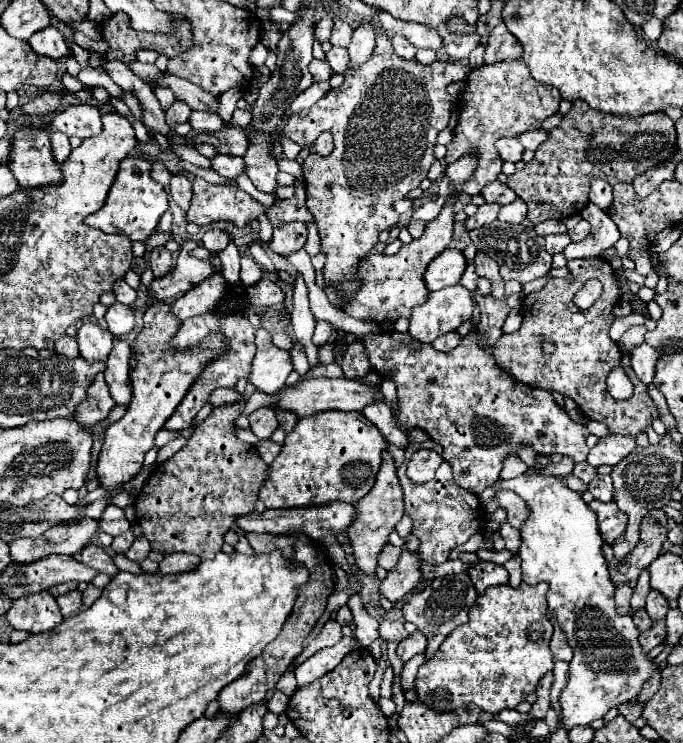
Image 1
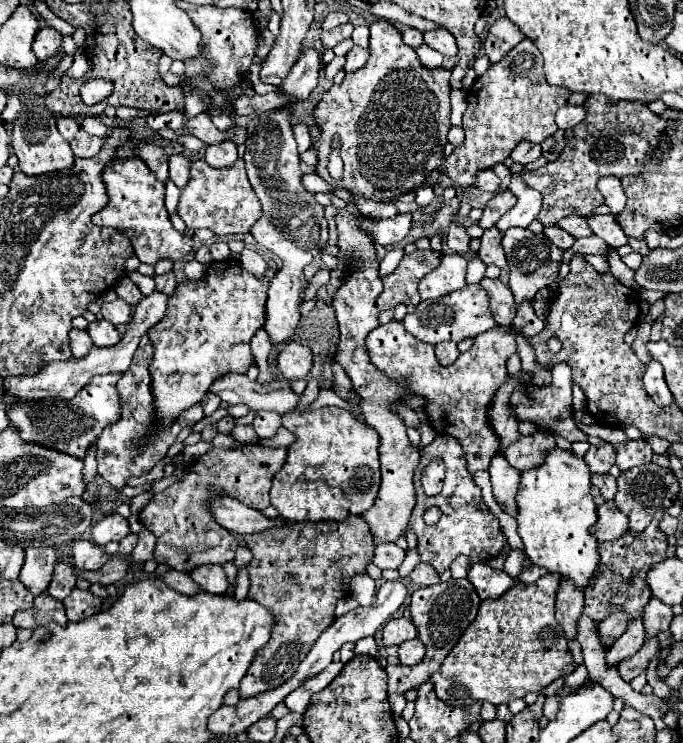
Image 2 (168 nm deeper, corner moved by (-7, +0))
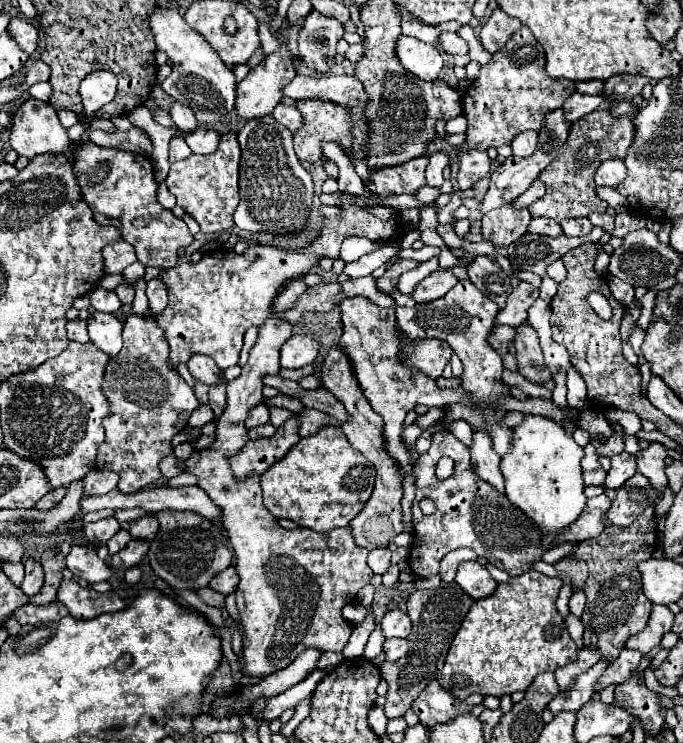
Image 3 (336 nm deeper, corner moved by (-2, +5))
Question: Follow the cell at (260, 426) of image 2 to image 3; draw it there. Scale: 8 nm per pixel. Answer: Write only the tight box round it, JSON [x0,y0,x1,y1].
[246,403,270,429]

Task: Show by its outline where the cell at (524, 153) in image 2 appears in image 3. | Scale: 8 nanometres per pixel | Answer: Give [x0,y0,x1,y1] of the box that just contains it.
[510,131,538,157]

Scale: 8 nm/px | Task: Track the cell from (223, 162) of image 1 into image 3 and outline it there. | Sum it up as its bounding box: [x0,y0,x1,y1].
[186,127,220,155]

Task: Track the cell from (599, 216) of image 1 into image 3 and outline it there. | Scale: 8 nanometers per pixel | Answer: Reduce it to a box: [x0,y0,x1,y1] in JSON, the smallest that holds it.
[588,213,614,235]

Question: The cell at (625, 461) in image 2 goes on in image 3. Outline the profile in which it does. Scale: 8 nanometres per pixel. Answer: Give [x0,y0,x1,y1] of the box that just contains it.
[604,451,638,489]

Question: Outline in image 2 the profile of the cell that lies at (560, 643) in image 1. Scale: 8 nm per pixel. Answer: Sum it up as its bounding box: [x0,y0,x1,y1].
[555,584,583,640]

